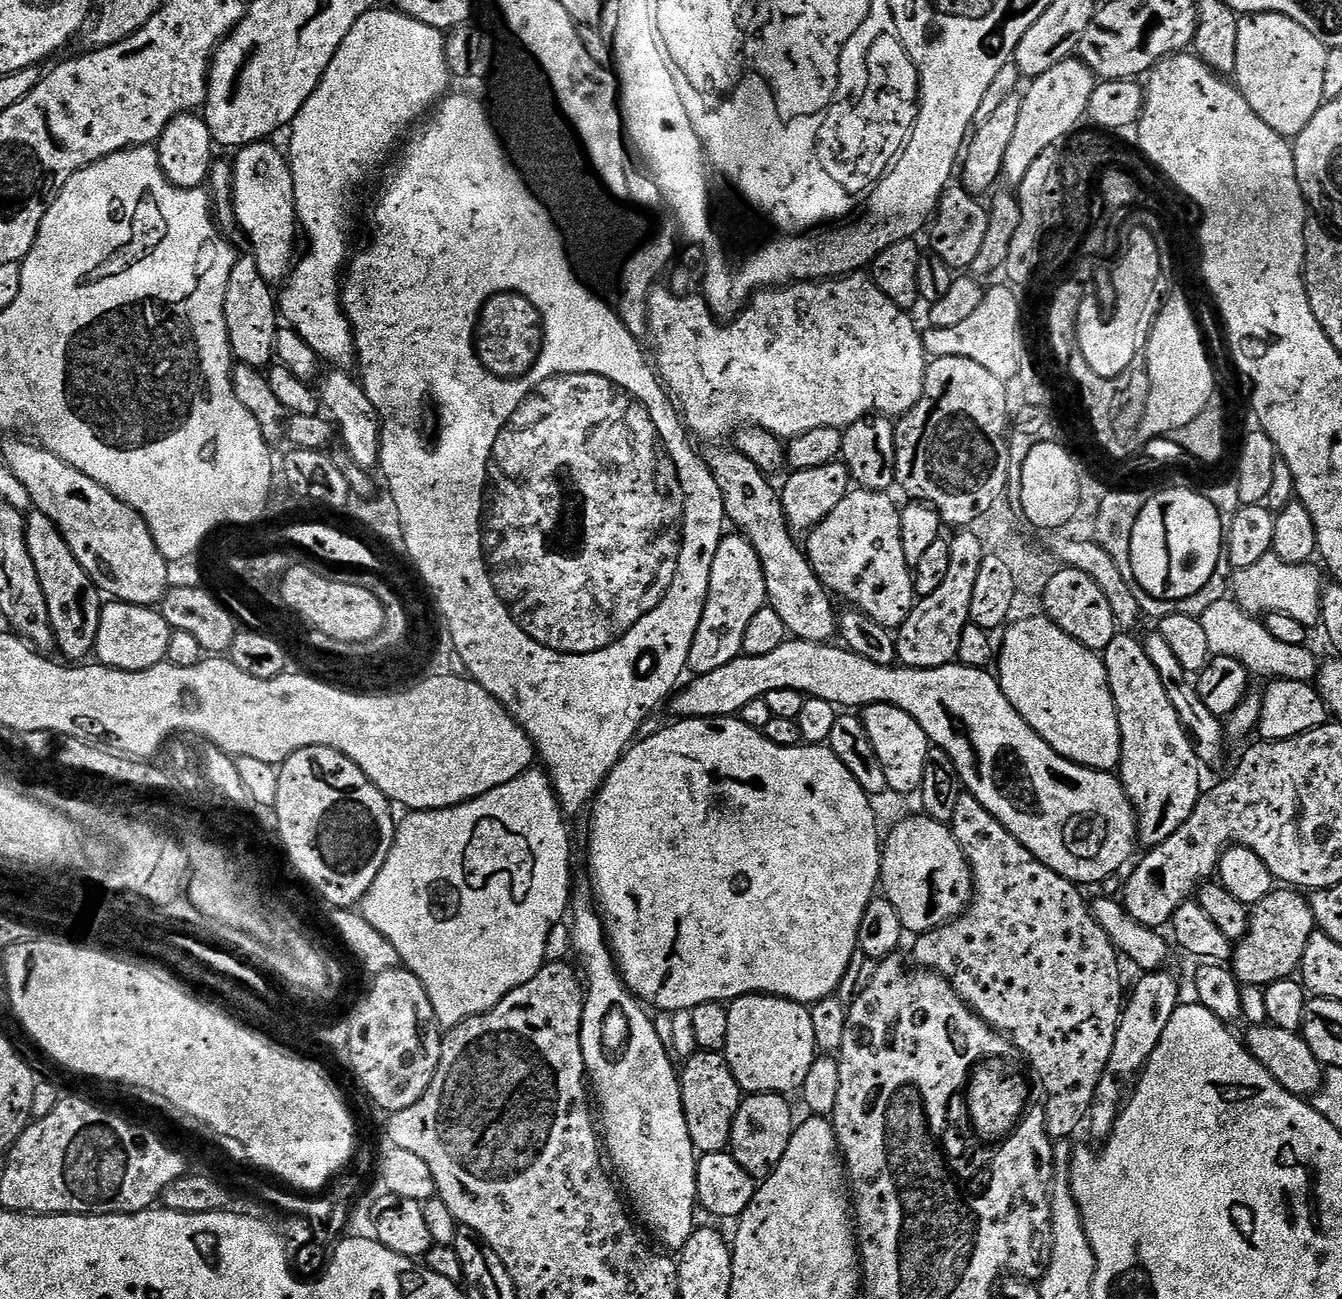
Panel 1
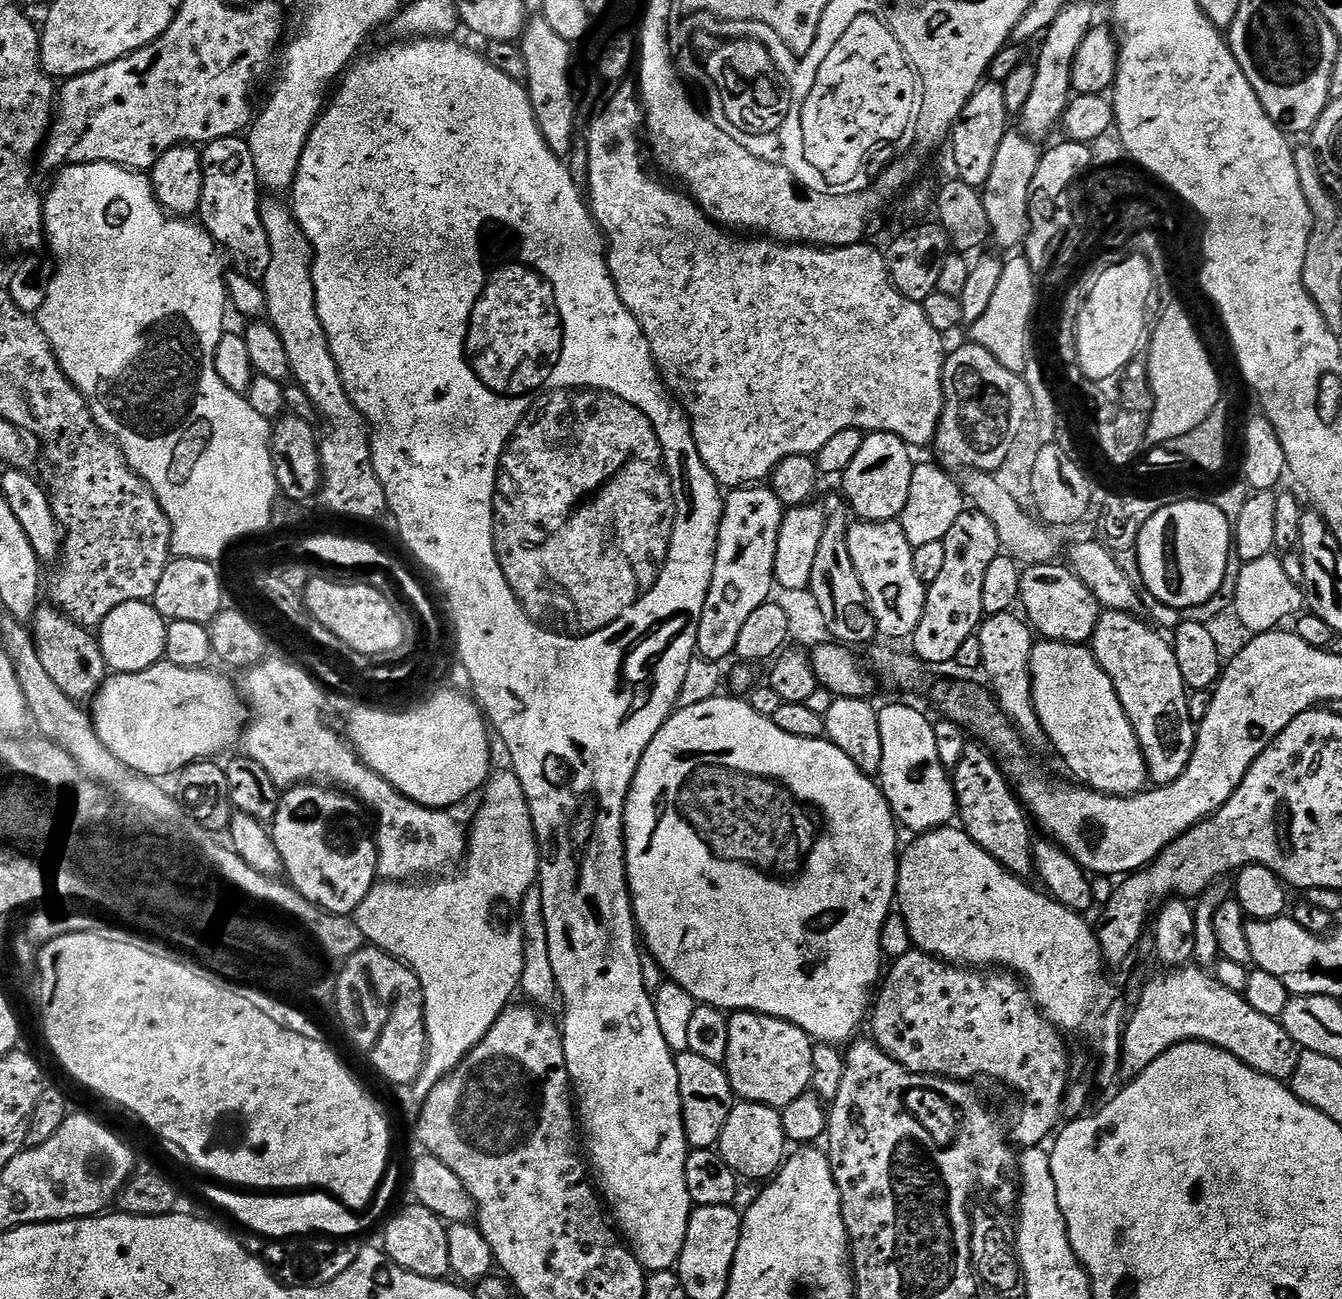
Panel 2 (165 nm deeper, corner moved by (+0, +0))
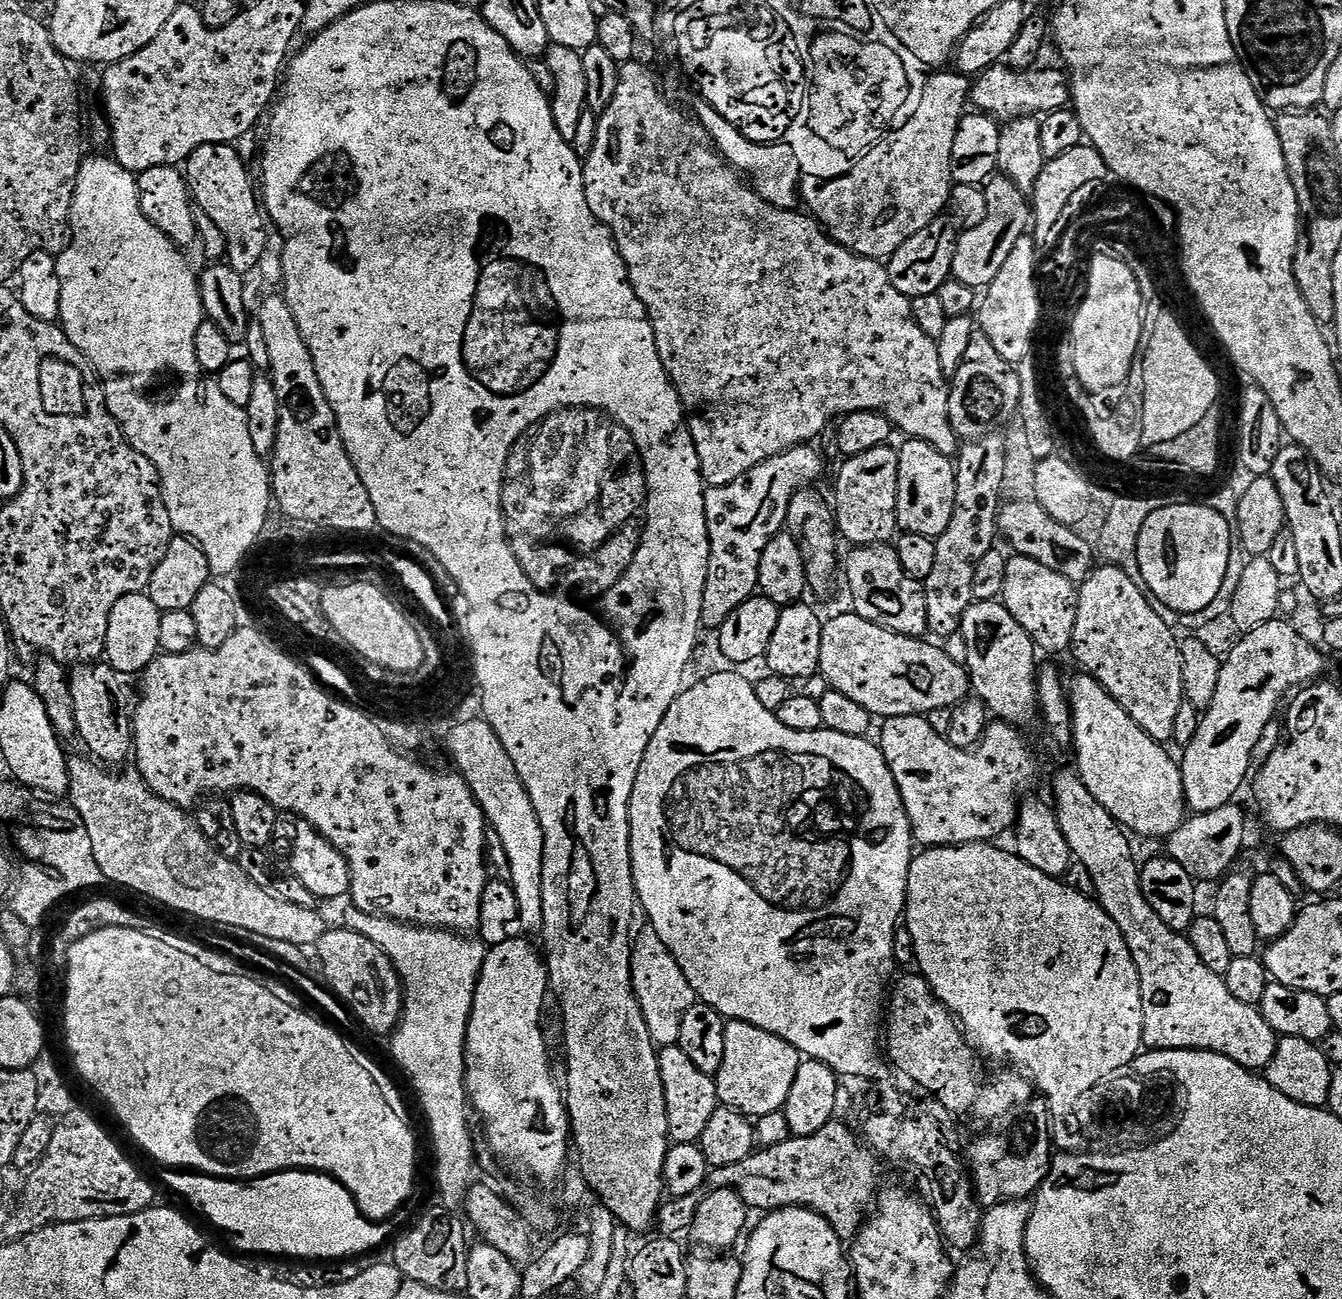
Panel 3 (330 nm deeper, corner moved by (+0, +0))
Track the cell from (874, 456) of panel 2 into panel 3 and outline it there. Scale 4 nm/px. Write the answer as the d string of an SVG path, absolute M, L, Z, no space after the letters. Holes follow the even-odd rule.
M885 446L866 450L866 454L847 457L839 466L836 500L834 496L836 526L839 535L849 540L849 545L888 544L897 535L896 499L900 485L899 465L899 451L895 447Z

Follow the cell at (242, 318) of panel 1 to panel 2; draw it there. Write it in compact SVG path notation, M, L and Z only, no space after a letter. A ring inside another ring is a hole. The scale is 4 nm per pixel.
M235 135L213 140L203 149L202 159L204 181L199 223L225 253L228 251L240 264L248 264L255 258L256 252L267 253L268 239L260 217L262 185L256 177L247 139Z

